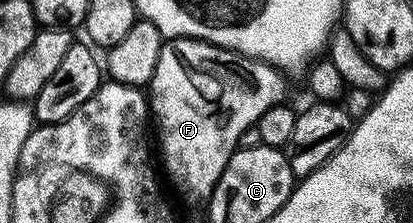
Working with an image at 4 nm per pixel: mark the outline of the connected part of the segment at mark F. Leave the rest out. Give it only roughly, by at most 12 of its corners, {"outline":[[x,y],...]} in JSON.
{"outline":[[193,37],[163,44],[148,100],[166,173],[212,199],[287,74]]}

